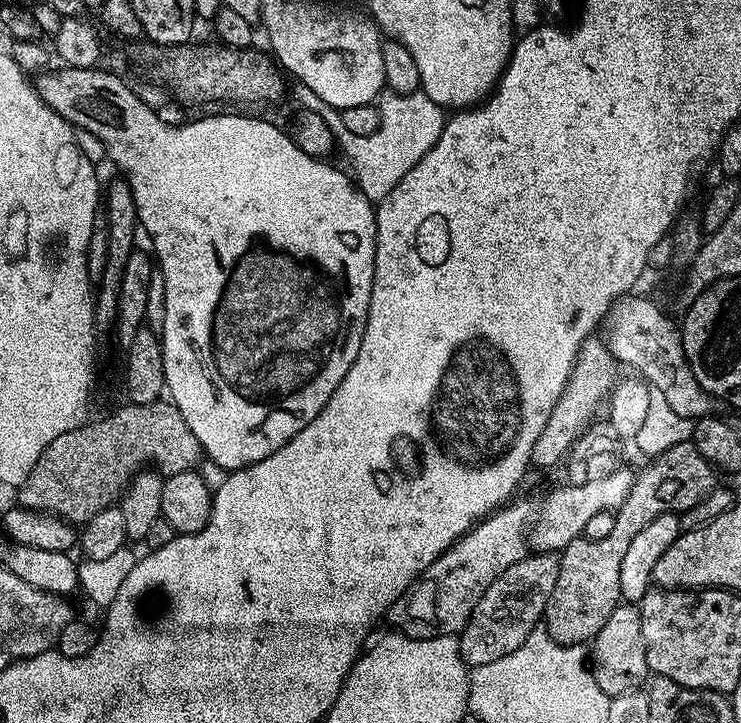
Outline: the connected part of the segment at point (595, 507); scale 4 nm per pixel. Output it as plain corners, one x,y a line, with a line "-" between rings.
627,466
614,469
602,478
594,478
594,482
581,484
565,483
564,488
556,488
544,500
544,505
538,508
534,519
526,533
529,547
535,552
559,553
570,542
581,539
584,535
586,522
590,522
593,514
615,512
626,502
626,494
630,494
634,472

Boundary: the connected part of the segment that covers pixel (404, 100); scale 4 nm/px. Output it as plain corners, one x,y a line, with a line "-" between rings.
296,82
291,85
290,96
291,92
297,109
313,111
326,122
335,140
335,147
339,150
341,148
345,158
352,163
351,171
360,193
373,202
384,200
390,190
394,190
394,186
398,186
398,182
402,182
402,178
406,178
406,174
410,174
410,170
414,170
414,166
418,166
418,162
426,158
430,146
438,142
444,129
445,109
438,102
434,102
434,98
425,96
423,91
410,94
385,91
378,100
380,125
369,136
350,134
340,117
341,109
322,102
322,98
318,98
318,94
310,90
310,86

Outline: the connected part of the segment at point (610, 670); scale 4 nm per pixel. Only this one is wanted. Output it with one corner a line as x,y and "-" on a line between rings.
621,602
614,614
610,614
606,626
598,630
595,640
590,644
590,672
594,682
598,682
609,698
635,692
649,679
646,646
642,642
642,614
637,605

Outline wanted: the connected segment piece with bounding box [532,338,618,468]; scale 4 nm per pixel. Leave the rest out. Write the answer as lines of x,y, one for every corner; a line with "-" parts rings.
589,338
578,350
578,358
574,370
568,379
566,390
558,398
554,410
550,410
550,418
546,418
546,427
543,428
538,442
534,442
532,464
535,467
550,468
568,455
573,442
580,437
580,433
593,423
597,415
596,407
603,405
612,395
613,388
618,383
617,360
611,356
603,339

